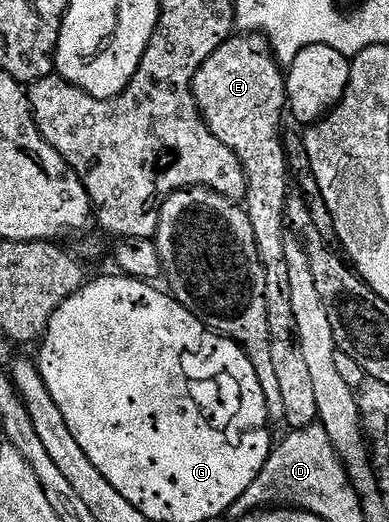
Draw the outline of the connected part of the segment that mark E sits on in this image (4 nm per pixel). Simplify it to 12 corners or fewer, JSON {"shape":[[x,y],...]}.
{"shape":[[235,34],[191,79],[247,175],[245,207],[288,429],[318,421],[293,322],[287,77]]}

